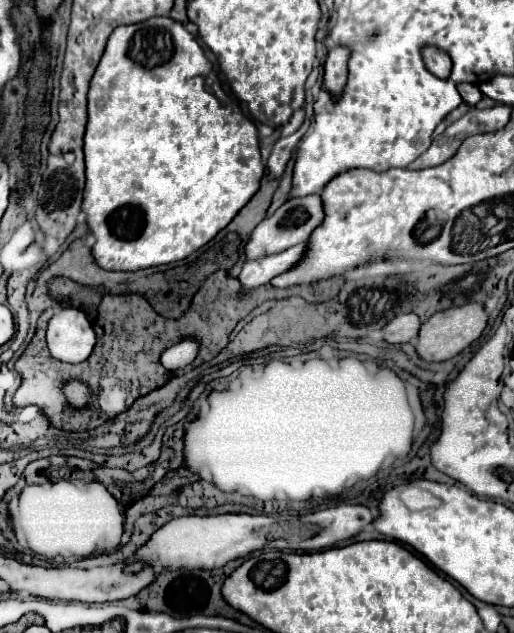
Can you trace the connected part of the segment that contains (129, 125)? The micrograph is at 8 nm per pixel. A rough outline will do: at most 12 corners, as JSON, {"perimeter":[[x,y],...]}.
{"perimeter":[[168,16],[90,82],[82,212],[112,272],[210,242],[256,124]]}

